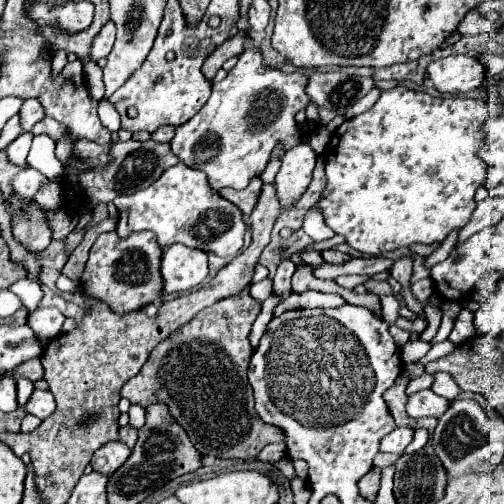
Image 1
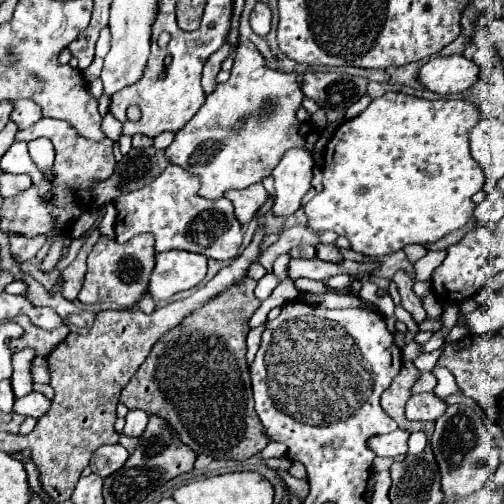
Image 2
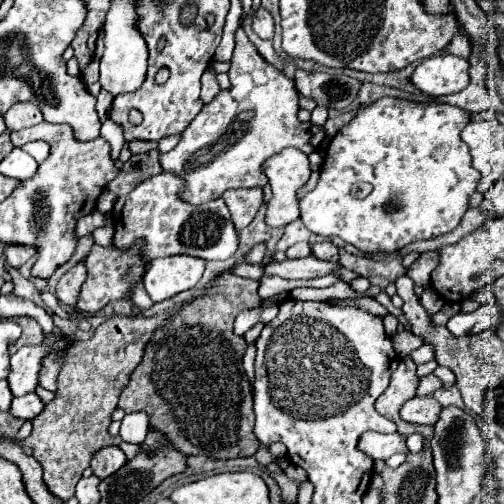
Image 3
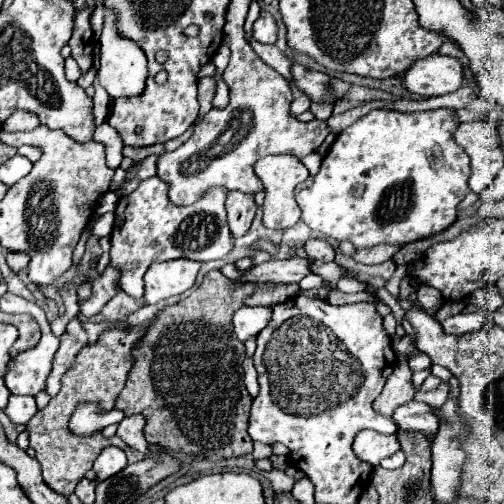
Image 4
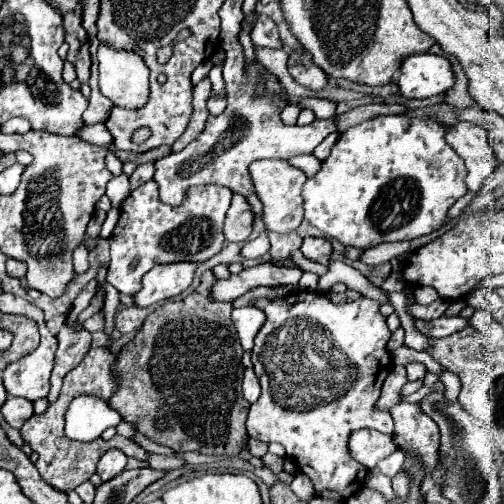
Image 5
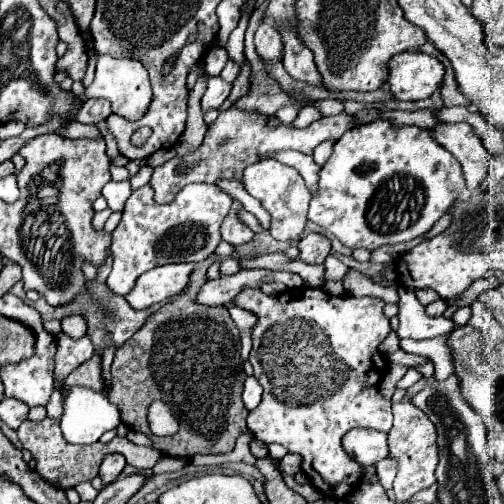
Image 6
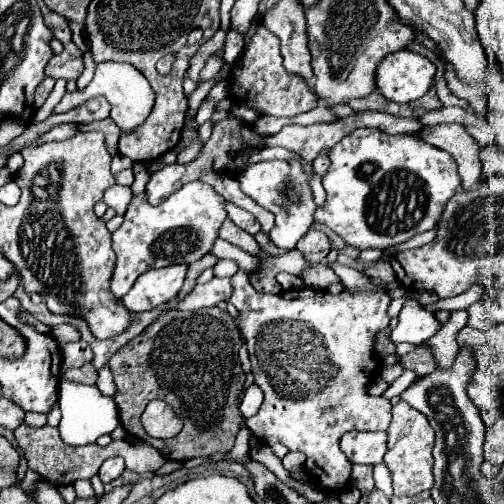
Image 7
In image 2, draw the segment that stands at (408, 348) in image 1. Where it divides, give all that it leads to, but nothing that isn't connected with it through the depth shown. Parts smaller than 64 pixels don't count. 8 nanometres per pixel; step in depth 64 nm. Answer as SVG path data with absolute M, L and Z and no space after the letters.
M408 338L408 340L406 340L406 346L404 346L404 350L402 350L402 358L404 358L404 362L412 362L412 360L416 360L420 354L422 354L422 346L420 346L416 340Z

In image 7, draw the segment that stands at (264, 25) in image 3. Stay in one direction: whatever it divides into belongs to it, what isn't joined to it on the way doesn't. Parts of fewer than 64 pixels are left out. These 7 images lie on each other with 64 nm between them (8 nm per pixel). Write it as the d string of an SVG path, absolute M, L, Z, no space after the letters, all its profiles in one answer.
M262 24L256 28L256 34L252 36L250 46L244 50L240 64L236 64L230 72L230 96L234 100L244 100L250 106L258 108L262 114L272 114L272 116L286 116L292 118L300 112L306 112L318 104L318 98L314 92L310 92L306 80L300 76L288 74L282 66L282 56L280 56L280 40L268 32Z

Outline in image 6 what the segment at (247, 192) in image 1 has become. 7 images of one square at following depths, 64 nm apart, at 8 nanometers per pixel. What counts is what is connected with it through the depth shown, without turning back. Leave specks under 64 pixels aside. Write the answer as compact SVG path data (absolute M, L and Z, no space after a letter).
M234 200L232 210L228 212L228 216L222 222L222 240L226 240L228 244L242 244L242 242L250 242L254 232L240 220L238 210L242 208L242 204L238 200Z

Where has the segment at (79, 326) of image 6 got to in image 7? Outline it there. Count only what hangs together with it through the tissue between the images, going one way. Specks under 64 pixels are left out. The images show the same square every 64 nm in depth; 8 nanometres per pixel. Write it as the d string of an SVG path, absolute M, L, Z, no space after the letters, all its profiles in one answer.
M60 324L60 326L56 326L56 328L52 330L52 336L54 336L60 344L64 344L64 342L76 342L76 340L80 340L80 330L74 328L72 324Z

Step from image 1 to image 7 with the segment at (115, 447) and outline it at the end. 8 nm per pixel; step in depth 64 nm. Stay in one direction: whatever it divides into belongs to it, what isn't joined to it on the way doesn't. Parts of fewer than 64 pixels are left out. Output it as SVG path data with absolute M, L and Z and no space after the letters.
M112 456L112 458L104 460L104 464L100 466L98 476L100 476L100 480L102 480L104 484L108 484L108 482L116 480L116 478L122 474L122 470L124 470L124 458Z

